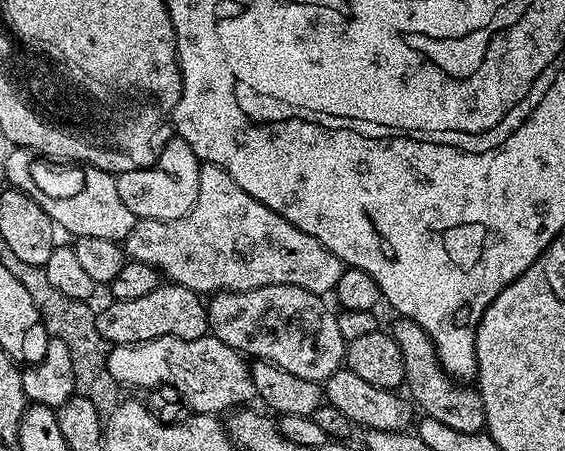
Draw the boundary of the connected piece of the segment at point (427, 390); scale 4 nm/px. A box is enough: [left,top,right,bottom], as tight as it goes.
[391,318,485,431]

